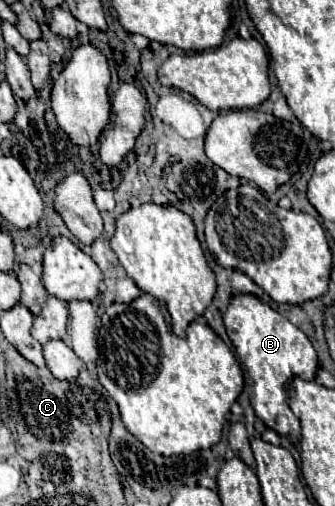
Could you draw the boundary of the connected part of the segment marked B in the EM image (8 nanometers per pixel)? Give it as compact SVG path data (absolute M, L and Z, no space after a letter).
M253 294L233 296L227 312L223 314L223 322L239 356L239 362L251 378L251 406L255 414L279 436L299 436L299 418L291 412L285 400L283 386L293 376L301 376L303 380L315 378L319 360L309 338L277 310L273 310L269 304L263 304Z

